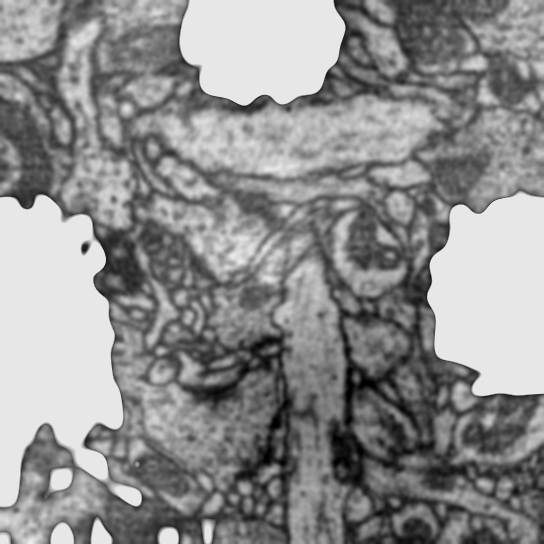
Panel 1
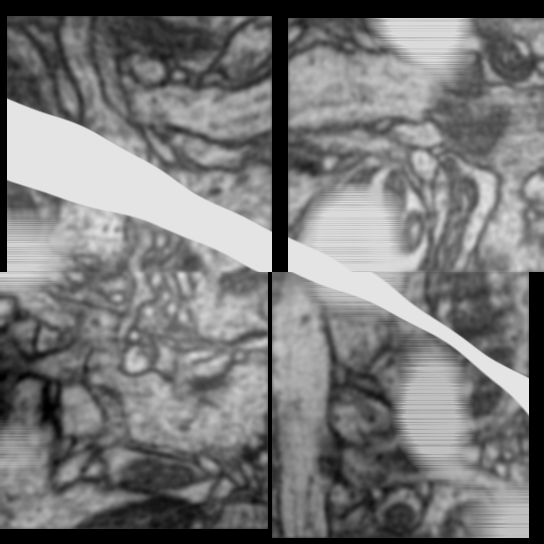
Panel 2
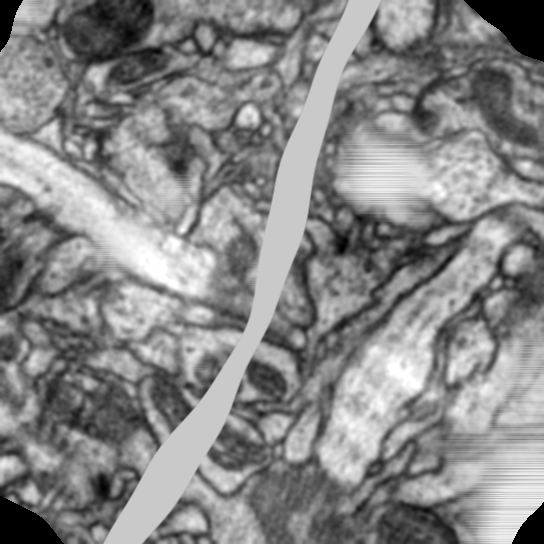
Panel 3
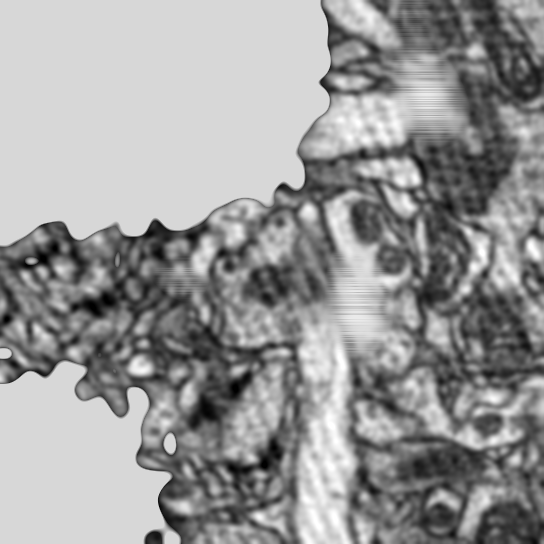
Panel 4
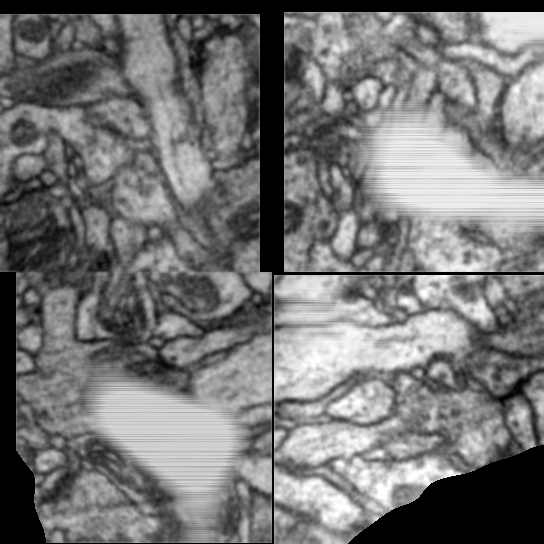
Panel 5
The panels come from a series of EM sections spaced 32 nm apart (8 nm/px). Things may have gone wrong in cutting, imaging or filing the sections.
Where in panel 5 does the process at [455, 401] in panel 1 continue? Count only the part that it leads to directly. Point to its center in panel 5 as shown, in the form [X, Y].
[28, 166]

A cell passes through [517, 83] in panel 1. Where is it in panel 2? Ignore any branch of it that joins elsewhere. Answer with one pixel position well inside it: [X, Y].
[508, 63]

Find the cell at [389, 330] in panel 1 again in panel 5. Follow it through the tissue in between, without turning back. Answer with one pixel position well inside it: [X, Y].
[135, 195]

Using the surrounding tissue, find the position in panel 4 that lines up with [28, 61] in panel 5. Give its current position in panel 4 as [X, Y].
[453, 487]

